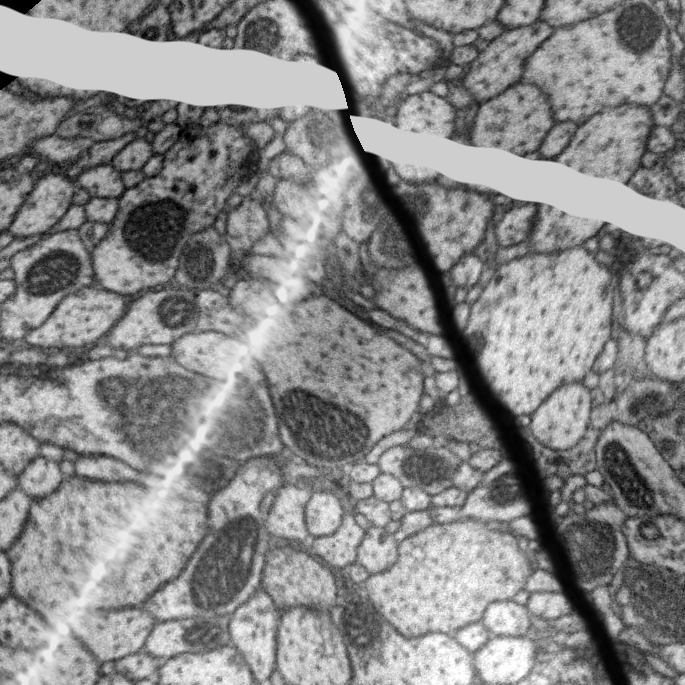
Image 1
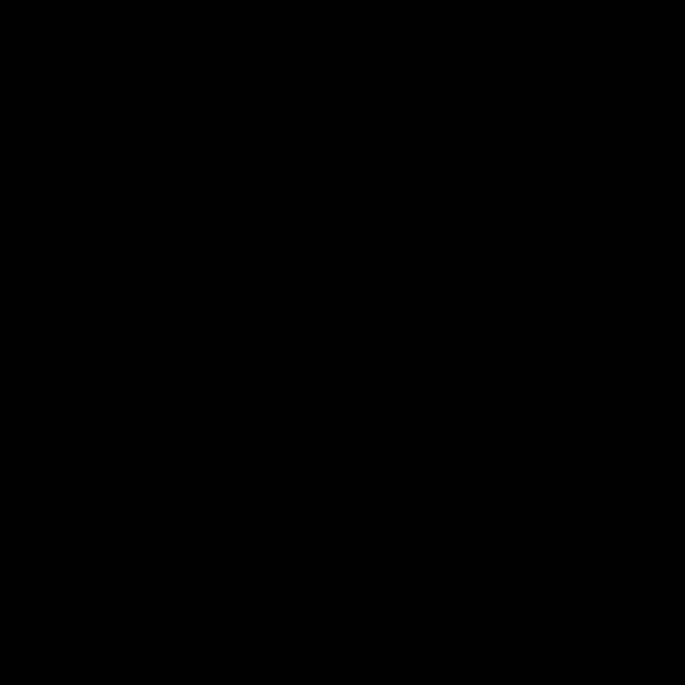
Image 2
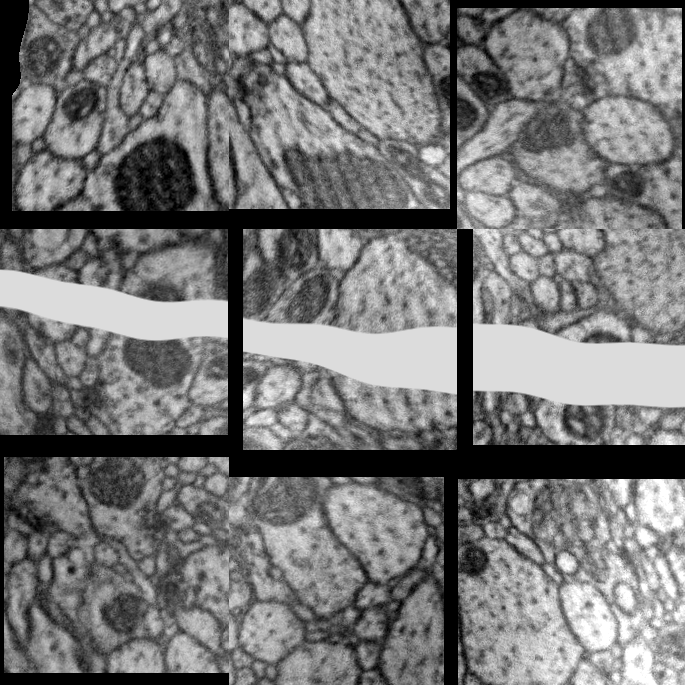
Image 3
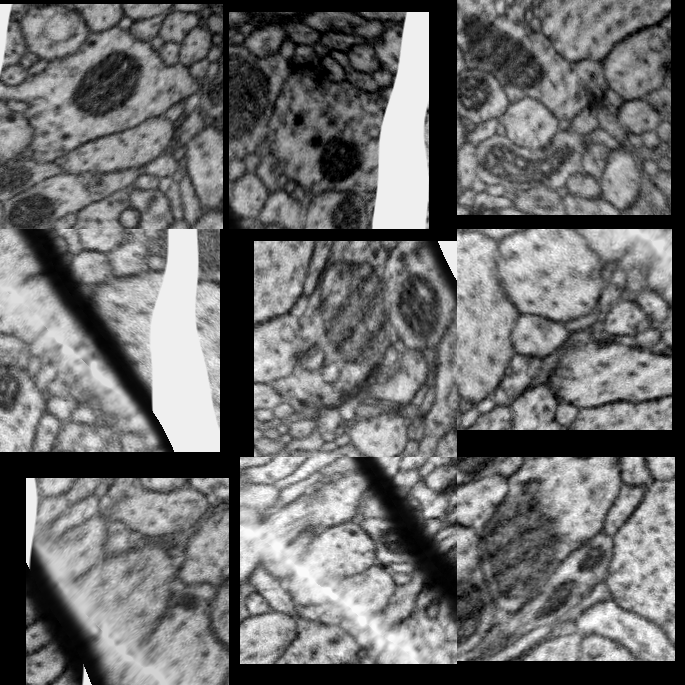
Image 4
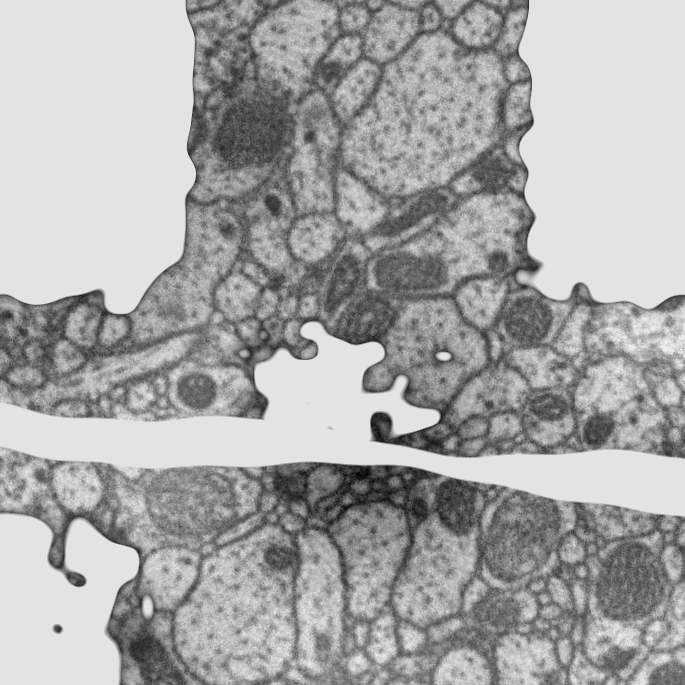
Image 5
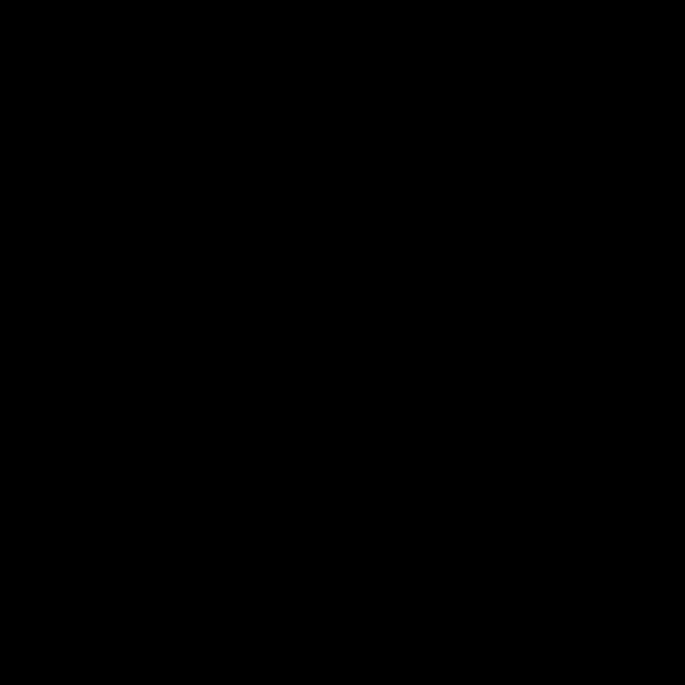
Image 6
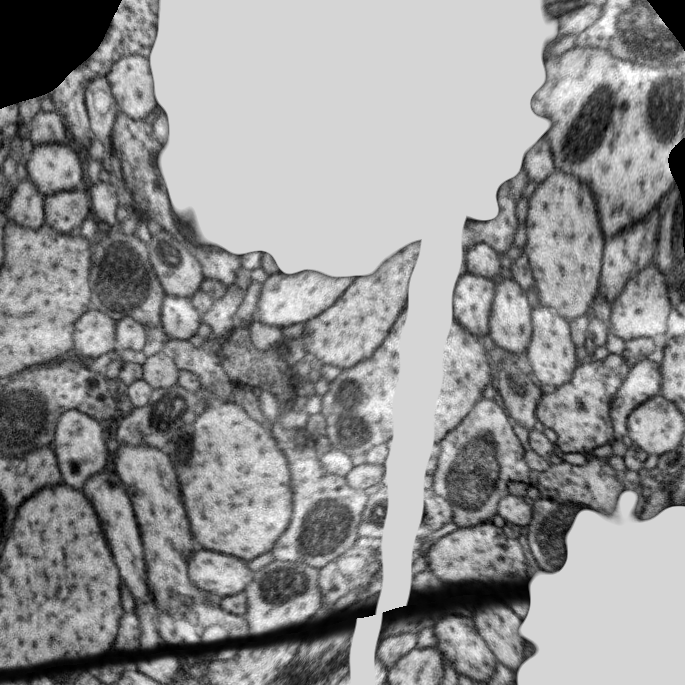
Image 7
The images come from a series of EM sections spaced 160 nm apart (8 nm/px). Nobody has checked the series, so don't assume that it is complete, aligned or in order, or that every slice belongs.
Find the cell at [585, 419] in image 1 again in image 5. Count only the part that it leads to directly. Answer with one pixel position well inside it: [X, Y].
[168, 574]

